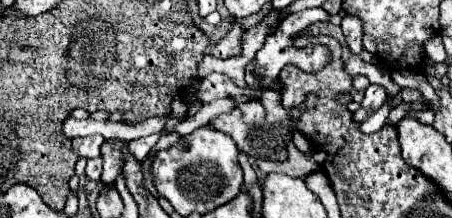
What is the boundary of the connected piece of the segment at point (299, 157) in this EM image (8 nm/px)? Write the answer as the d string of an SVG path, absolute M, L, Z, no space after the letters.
M287 141L287 160L283 162L259 162L261 172L269 174L269 172L285 172L287 176L299 176L305 178L307 174L319 170L320 165L325 161L325 150L317 150L313 154L301 154L295 146L293 141Z

